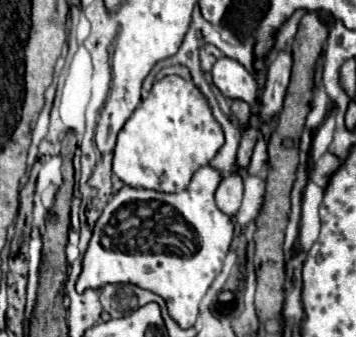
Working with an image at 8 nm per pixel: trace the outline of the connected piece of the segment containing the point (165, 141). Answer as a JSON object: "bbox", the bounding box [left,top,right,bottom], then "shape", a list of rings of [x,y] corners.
{"bbox":[113,76,223,192],"shape":[[[165,76],[163,80],[157,80],[149,92],[149,98],[143,100],[131,118],[125,122],[117,136],[117,148],[113,158],[113,174],[123,180],[127,186],[135,188],[151,188],[159,192],[181,192],[189,184],[195,170],[207,166],[213,156],[219,152],[223,144],[223,132],[217,124],[211,106],[207,104],[207,98],[201,94],[201,90],[181,76]]]}

